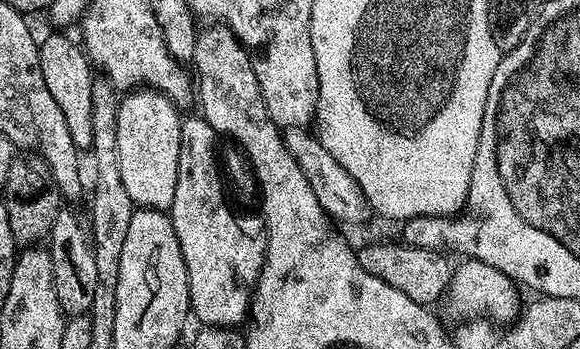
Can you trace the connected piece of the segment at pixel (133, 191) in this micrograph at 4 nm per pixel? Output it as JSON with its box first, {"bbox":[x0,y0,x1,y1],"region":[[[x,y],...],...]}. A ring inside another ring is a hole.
{"bbox":[116,88,182,211],"region":[[[134,88],[129,91],[118,103],[118,115],[116,116],[116,152],[120,164],[120,180],[124,180],[124,188],[128,196],[132,196],[135,207],[143,210],[165,210],[169,211],[172,200],[176,196],[176,172],[180,164],[180,144],[182,143],[182,118],[178,114],[179,107],[170,99],[163,96],[158,90],[149,88]]]}

